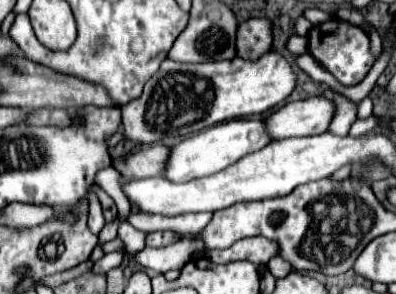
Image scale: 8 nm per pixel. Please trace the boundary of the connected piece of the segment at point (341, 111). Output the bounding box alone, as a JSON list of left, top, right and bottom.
[321,90,357,136]

